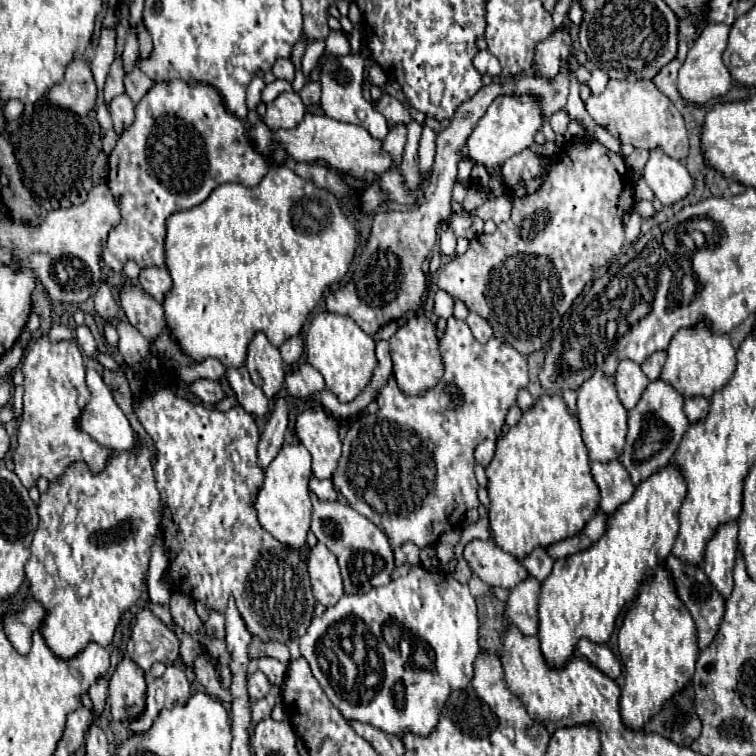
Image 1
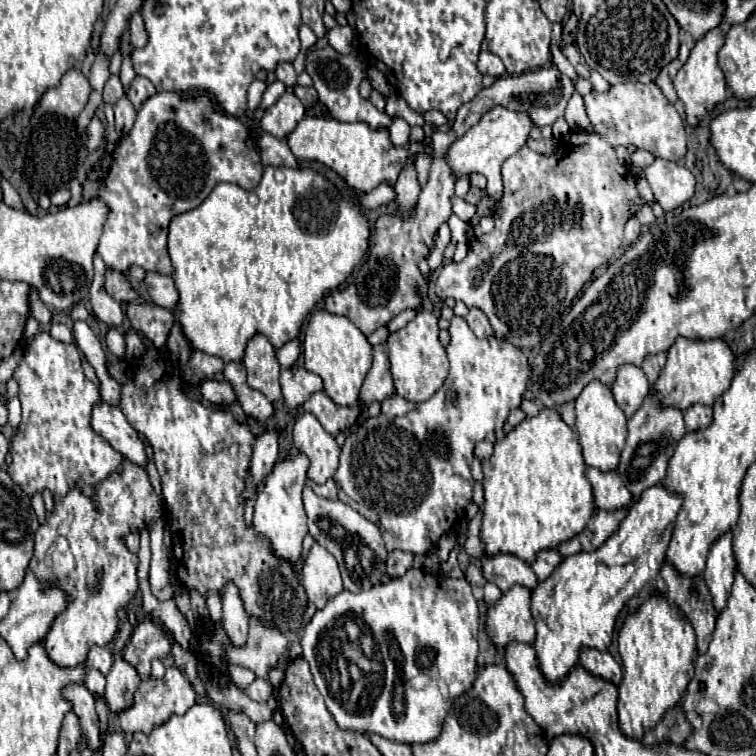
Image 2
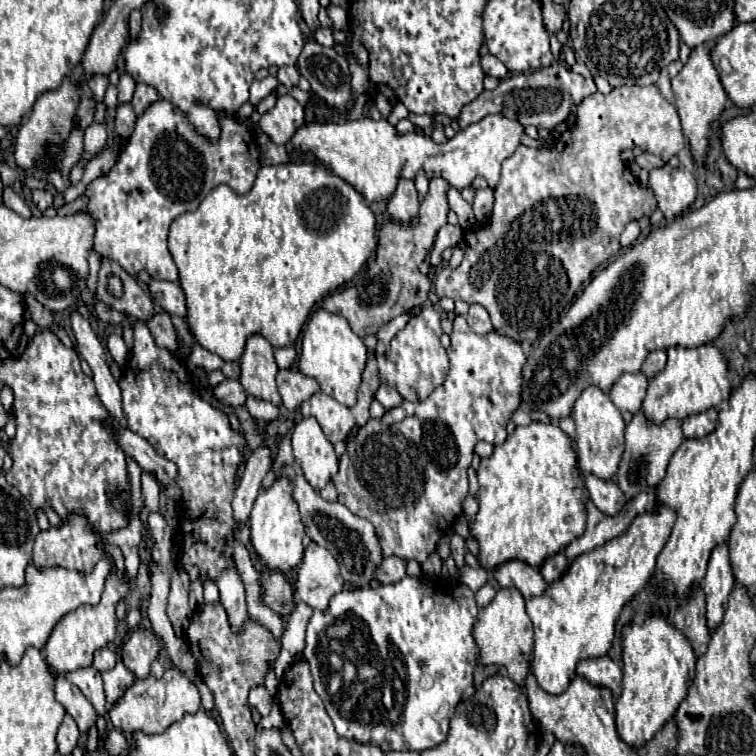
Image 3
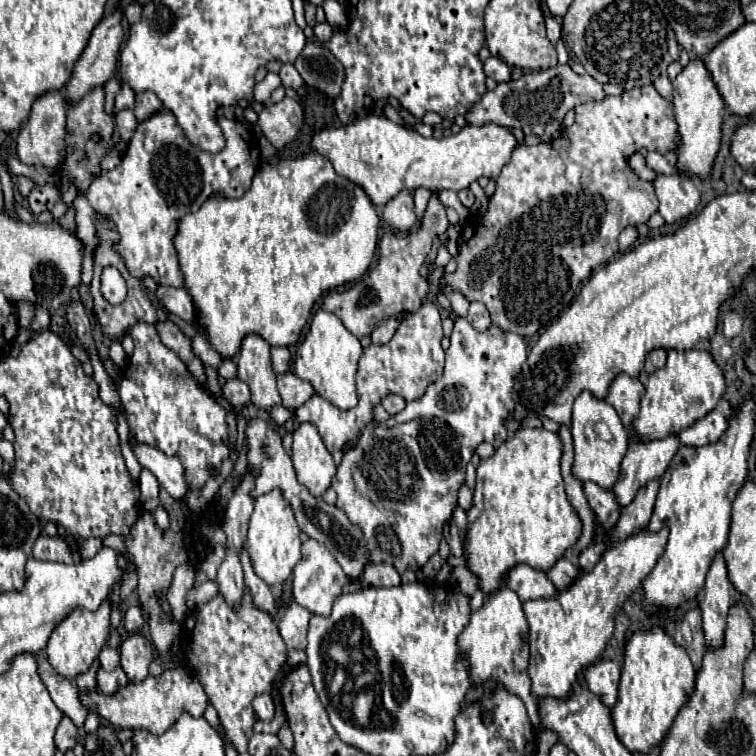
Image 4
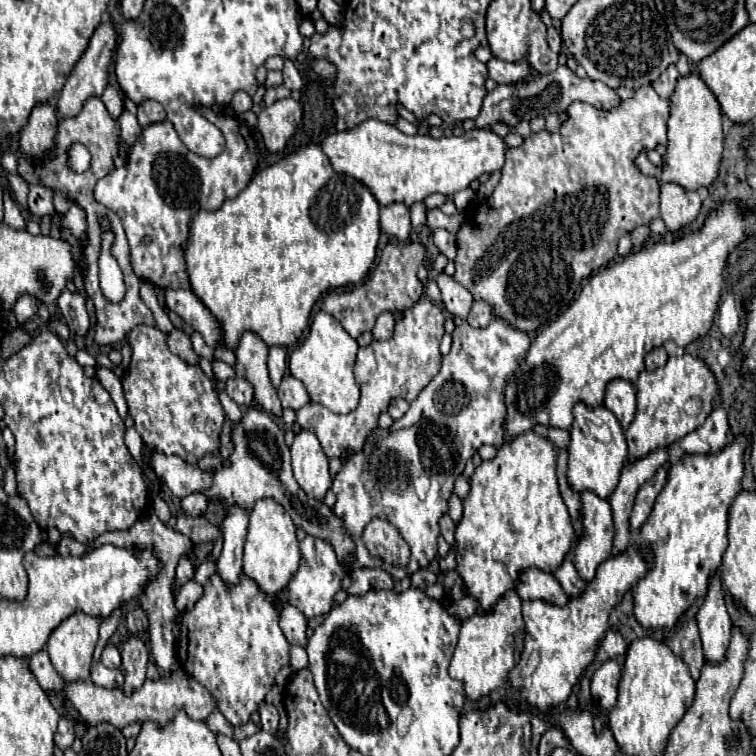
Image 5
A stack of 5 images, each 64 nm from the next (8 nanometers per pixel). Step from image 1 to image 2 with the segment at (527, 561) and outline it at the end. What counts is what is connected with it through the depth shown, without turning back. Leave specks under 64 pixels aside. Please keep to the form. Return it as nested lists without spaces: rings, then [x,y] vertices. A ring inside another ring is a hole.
[[[542,550],[542,552],[538,552],[534,562],[530,564],[530,568],[536,574],[538,582],[544,582],[554,572],[554,568],[560,564],[560,560],[562,560],[562,556],[556,550]]]

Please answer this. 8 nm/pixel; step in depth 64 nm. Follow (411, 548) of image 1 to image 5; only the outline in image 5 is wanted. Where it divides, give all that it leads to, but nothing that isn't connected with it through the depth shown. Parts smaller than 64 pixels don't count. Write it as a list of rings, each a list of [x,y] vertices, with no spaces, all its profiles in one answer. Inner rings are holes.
[[[358,568],[346,574],[344,588],[348,594],[364,594],[366,588],[392,590],[394,578],[382,568]]]

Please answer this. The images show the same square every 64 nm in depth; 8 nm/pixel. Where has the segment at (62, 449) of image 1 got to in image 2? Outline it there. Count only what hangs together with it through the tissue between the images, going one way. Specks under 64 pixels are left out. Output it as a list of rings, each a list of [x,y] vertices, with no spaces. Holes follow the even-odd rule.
[[[38,332],[28,344],[14,378],[20,384],[22,422],[10,444],[12,464],[8,474],[28,496],[48,488],[54,498],[62,498],[76,484],[90,496],[100,480],[120,470],[124,456],[90,428],[92,408],[100,402],[100,392],[84,376],[76,344],[64,344],[48,332]]]

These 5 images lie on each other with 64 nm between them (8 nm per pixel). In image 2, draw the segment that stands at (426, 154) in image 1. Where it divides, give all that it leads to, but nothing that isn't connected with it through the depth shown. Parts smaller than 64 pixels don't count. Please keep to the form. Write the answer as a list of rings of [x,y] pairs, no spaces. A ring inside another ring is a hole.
[[[418,156],[416,158],[416,172],[418,172],[418,180],[424,186],[428,180],[428,170],[430,170],[430,160],[428,156]]]

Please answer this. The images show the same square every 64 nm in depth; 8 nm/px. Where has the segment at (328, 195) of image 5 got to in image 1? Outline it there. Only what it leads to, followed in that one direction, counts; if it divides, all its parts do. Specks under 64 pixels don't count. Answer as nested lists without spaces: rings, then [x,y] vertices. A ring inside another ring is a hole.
[[[272,166],[258,188],[222,184],[196,208],[174,212],[166,220],[164,252],[172,278],[172,288],[162,302],[166,328],[192,360],[216,358],[226,368],[240,368],[254,332],[264,332],[274,346],[300,332],[326,286],[342,280],[348,272],[356,244],[358,230],[344,218],[338,200],[286,166]]]

